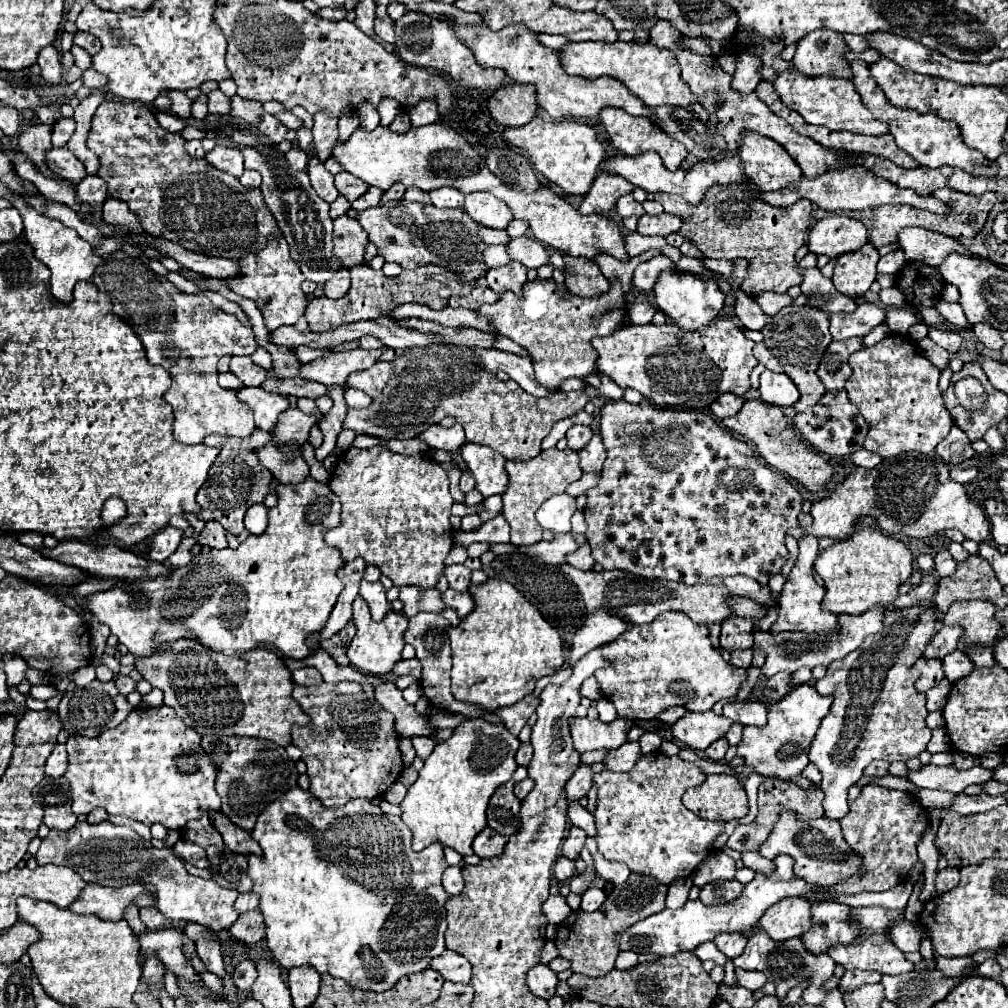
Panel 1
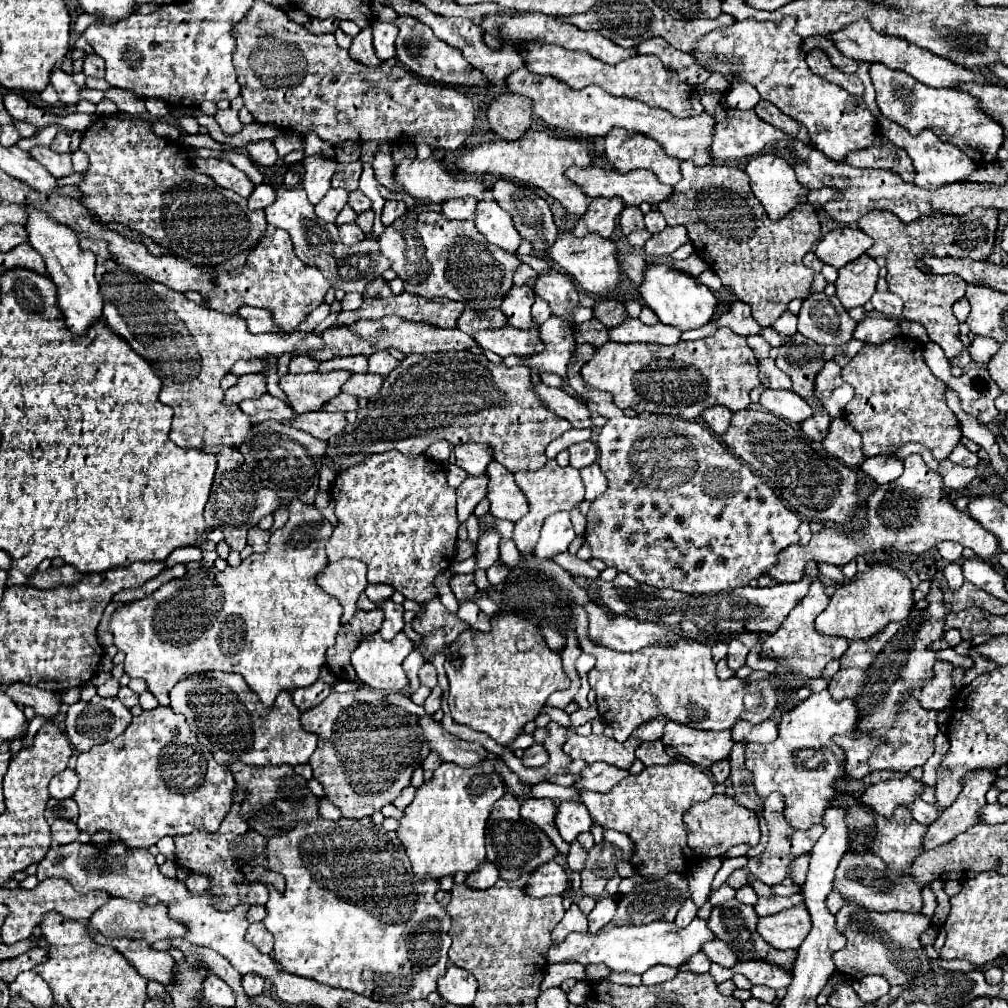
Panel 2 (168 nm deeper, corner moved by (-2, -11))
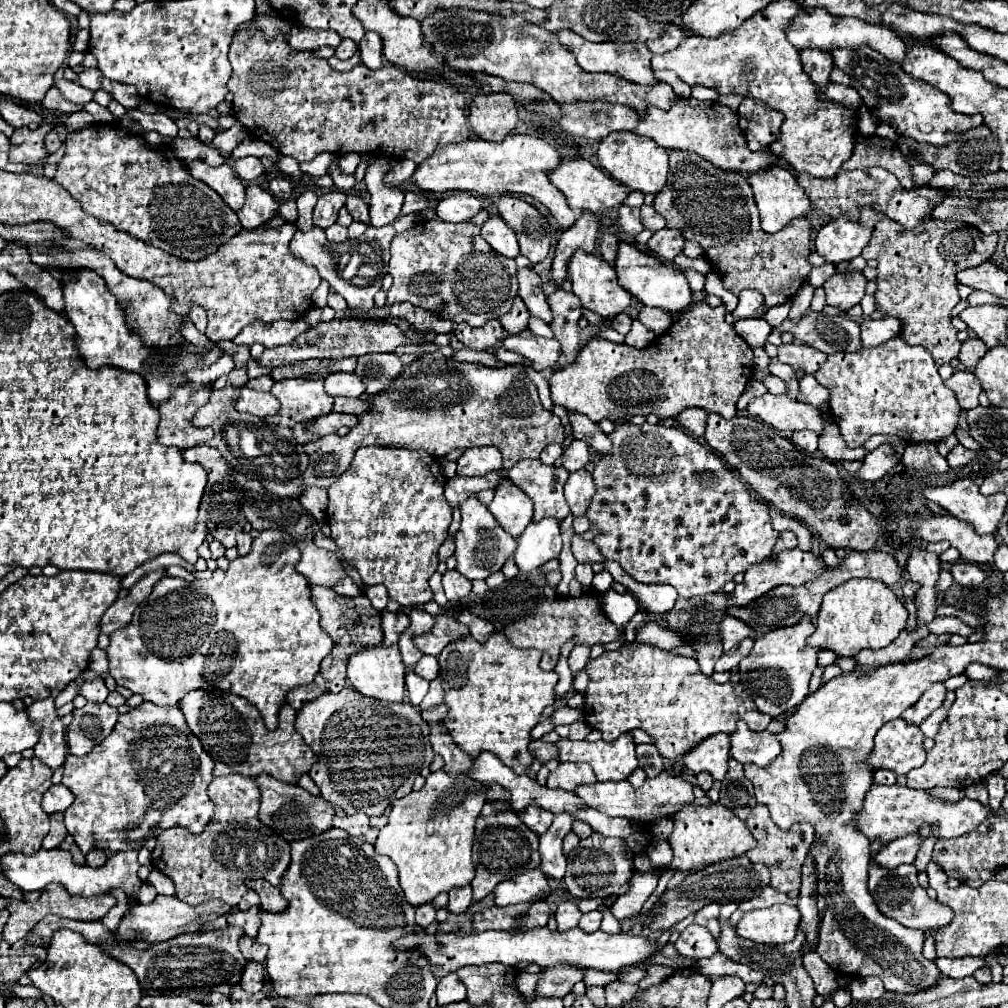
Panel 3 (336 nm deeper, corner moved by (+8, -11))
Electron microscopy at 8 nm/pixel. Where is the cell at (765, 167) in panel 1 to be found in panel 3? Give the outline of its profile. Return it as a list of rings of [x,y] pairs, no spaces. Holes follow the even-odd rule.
[[[773,165],[761,171],[755,171],[747,177],[751,189],[753,189],[753,199],[759,207],[759,215],[761,215],[761,227],[767,233],[777,233],[779,229],[783,229],[791,219],[805,215],[811,209],[811,201],[807,199],[805,191],[795,183],[795,177],[789,169]]]

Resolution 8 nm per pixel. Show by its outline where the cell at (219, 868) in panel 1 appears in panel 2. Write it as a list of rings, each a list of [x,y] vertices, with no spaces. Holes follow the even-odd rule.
[[[249,883],[249,885],[241,885],[241,901],[245,901],[247,905],[265,905],[267,903],[267,887],[261,883]]]

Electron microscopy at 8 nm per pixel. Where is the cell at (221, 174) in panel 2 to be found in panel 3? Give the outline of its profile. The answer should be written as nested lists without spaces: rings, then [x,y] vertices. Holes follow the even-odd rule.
[[[193,161],[193,163],[189,163],[189,173],[195,179],[205,181],[209,187],[213,187],[223,197],[223,201],[229,203],[229,207],[233,207],[233,211],[237,211],[243,205],[245,185],[235,175],[235,171],[229,163],[223,163],[219,167],[211,167],[203,161]]]

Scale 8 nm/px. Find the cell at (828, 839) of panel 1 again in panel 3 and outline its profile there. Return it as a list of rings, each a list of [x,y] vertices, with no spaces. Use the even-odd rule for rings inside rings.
[[[871,863],[867,885],[869,885],[869,893],[873,895],[879,911],[885,917],[897,919],[905,927],[923,929],[923,931],[939,929],[939,927],[945,927],[947,923],[951,923],[951,919],[953,919],[951,909],[929,899],[927,891],[917,883],[917,869],[913,863],[911,865],[899,865],[897,869],[887,869],[887,867],[881,867],[877,863]]]

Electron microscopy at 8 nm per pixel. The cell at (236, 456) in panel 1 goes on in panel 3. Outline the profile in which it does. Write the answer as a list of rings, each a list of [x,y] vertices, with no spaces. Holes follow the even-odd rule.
[[[197,445],[193,449],[185,449],[183,457],[191,463],[201,463],[203,469],[207,471],[207,487],[205,487],[205,493],[203,493],[203,499],[201,499],[199,521],[203,521],[207,525],[213,539],[217,539],[225,547],[235,547],[235,535],[239,531],[243,531],[243,525],[247,523],[247,519],[243,515],[245,491],[233,479],[233,465],[225,457],[213,455],[213,453],[219,453],[219,451],[215,451],[213,447],[207,447],[207,445]]]

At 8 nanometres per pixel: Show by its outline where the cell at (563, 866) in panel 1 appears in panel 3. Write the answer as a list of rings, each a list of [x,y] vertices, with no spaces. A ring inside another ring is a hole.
[[[531,869],[523,875],[499,883],[499,887],[493,893],[495,893],[495,905],[505,907],[505,905],[527,903],[539,897],[549,897],[551,885],[549,879],[541,873],[541,869]]]

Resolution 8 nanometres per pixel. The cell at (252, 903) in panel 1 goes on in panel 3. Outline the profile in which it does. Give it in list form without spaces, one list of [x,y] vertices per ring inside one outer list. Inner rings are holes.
[[[251,907],[251,909],[247,909],[247,911],[227,913],[227,921],[229,921],[229,925],[241,927],[241,929],[245,931],[245,935],[255,937],[255,935],[257,935],[257,929],[259,929],[259,925],[261,925],[257,911],[259,911],[259,907]]]

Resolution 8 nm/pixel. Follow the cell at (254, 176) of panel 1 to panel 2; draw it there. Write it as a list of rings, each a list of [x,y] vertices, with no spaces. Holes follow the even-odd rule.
[[[265,183],[257,185],[253,195],[249,197],[249,209],[251,211],[265,209],[265,207],[269,207],[273,203],[273,199],[275,199],[275,189],[271,185],[265,185]]]

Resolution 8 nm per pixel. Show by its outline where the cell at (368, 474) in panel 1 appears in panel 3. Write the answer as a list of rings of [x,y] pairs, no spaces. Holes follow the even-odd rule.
[[[361,447],[351,467],[329,487],[327,521],[331,539],[341,549],[343,559],[357,569],[365,585],[385,585],[389,597],[403,607],[421,605],[433,599],[429,577],[437,571],[437,549],[447,539],[451,509],[443,497],[445,475],[437,457],[425,451],[403,451],[397,447]]]

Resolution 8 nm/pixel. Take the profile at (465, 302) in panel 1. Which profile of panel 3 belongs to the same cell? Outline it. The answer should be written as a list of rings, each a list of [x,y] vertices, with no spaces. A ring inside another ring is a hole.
[[[487,321],[483,327],[471,327],[469,323],[457,323],[453,333],[463,345],[475,351],[483,351],[485,347],[495,347],[505,337],[499,321]]]

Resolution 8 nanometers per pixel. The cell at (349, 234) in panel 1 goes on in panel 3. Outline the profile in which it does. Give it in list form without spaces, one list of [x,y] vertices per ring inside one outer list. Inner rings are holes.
[[[339,223],[331,225],[325,233],[327,233],[327,239],[333,241],[333,243],[343,243],[343,241],[347,241],[347,227],[343,227],[343,225],[339,225]]]

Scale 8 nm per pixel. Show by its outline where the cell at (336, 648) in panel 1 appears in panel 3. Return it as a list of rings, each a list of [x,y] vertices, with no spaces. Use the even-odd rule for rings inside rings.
[[[311,587],[311,591],[313,591],[313,601],[321,613],[321,627],[333,639],[331,653],[321,661],[321,675],[327,681],[327,689],[333,693],[339,693],[347,685],[345,671],[347,671],[347,659],[351,651],[359,651],[359,647],[379,645],[383,639],[379,611],[371,607],[371,601],[365,595],[351,599],[351,597],[341,597],[335,591],[325,587]]]

